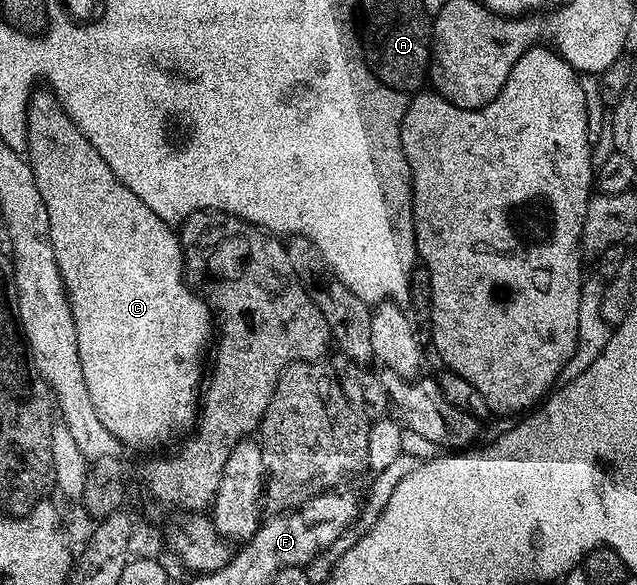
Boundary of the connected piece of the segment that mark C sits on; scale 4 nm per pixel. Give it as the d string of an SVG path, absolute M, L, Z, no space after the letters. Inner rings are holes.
M49 90L35 91L30 97L30 103L26 110L26 152L34 177L36 186L40 186L40 198L44 198L44 206L48 206L48 222L50 223L50 237L54 247L54 257L58 263L58 269L62 280L66 284L66 291L70 298L70 309L76 322L76 342L80 354L80 366L84 370L84 386L88 386L88 394L92 394L92 406L96 406L96 414L108 430L112 430L122 445L130 448L154 448L157 444L166 444L177 432L189 433L195 427L199 417L200 389L204 384L204 372L202 376L202 359L207 359L206 347L212 344L212 337L216 332L216 316L211 305L188 283L184 275L182 262L182 242L179 233L171 225L165 224L158 215L128 186L124 186L112 174L108 162L100 158L96 146L84 138L84 134L72 122L72 118L62 109L62 103L54 97Z

